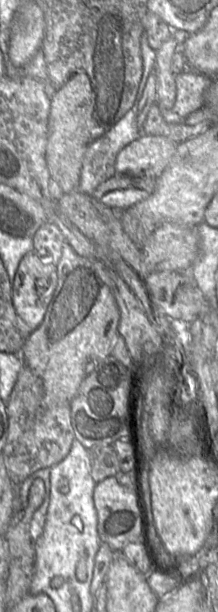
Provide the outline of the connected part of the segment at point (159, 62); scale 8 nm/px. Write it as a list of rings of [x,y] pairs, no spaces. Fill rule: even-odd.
[[[172,30],[172,37],[165,41],[162,46],[157,49],[156,51],[156,62],[154,70],[157,75],[157,95],[158,95],[158,107],[161,110],[169,110],[172,109],[177,95],[177,87],[175,81],[175,74],[172,71],[172,56],[178,50],[178,43],[173,38],[173,30]]]

